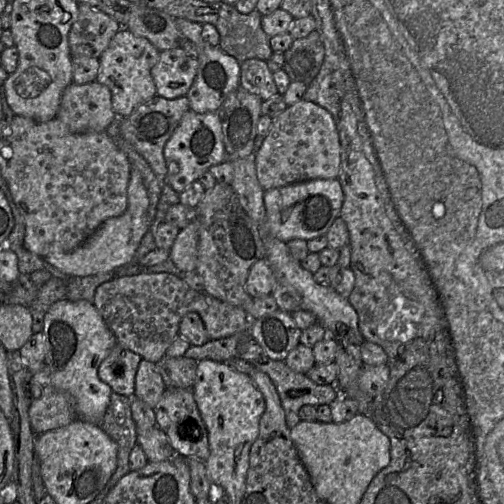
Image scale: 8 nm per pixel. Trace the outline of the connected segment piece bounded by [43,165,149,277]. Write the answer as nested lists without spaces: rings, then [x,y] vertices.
[[[130,165],[127,207],[119,216],[107,219],[82,244],[65,253],[47,254],[44,260],[66,277],[85,277],[109,272],[129,263],[146,232],[148,200],[138,169]]]

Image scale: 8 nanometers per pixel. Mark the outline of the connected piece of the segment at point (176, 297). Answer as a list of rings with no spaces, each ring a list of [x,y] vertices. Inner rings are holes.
[[[170,273],[123,276],[104,282],[96,288],[93,304],[115,335],[117,343],[153,363],[158,363],[166,354],[166,350],[179,335],[182,317],[188,312],[196,312],[200,315],[210,340],[228,337],[249,330],[250,327],[250,316],[244,309],[221,301],[206,292],[196,291],[190,288],[180,276]]]

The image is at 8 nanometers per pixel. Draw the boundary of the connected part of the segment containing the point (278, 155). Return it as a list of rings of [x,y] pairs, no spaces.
[[[304,99],[271,118],[267,135],[255,153],[256,174],[264,190],[313,179],[336,179],[340,166],[339,134],[332,115]]]

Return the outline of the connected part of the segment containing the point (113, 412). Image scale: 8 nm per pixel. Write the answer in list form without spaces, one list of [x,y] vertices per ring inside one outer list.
[[[112,391],[109,406],[100,426],[118,445],[116,470],[103,489],[103,492],[110,492],[130,471],[130,453],[137,444],[131,399]]]

